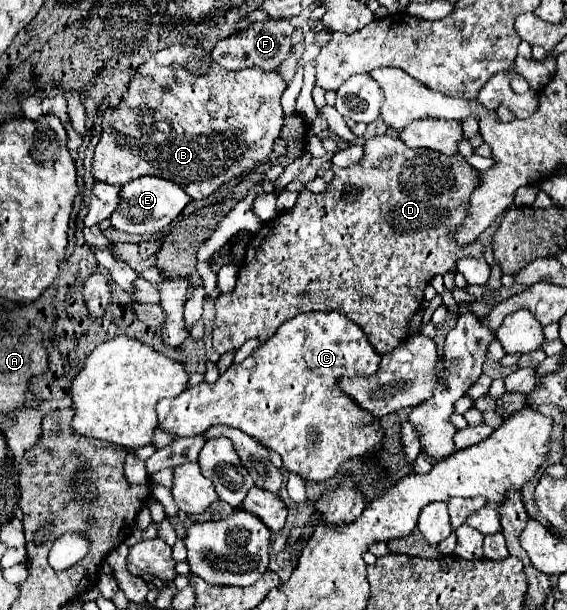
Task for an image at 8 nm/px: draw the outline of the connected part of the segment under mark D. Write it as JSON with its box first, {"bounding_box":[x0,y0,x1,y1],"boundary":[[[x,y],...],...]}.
{"bounding_box":[212,136,484,354],"boundary":[[[374,136],[368,138],[364,142],[364,156],[358,164],[348,166],[348,168],[338,168],[334,164],[330,164],[330,170],[334,172],[334,180],[328,184],[328,190],[324,194],[310,194],[308,190],[302,190],[298,194],[296,206],[280,212],[276,218],[272,218],[270,222],[266,222],[250,240],[250,244],[246,246],[246,256],[244,256],[244,264],[238,272],[238,280],[236,280],[236,288],[228,294],[220,294],[216,298],[216,322],[214,322],[214,332],[212,332],[212,342],[214,342],[214,350],[218,354],[224,354],[228,350],[238,350],[248,338],[260,338],[262,342],[270,340],[278,326],[284,324],[286,320],[304,314],[304,312],[340,312],[344,316],[348,316],[352,322],[356,322],[368,336],[370,344],[376,348],[376,352],[386,354],[390,350],[394,350],[404,338],[406,338],[406,320],[414,316],[414,312],[418,312],[422,300],[424,300],[424,288],[426,284],[436,276],[436,274],[446,274],[446,272],[456,272],[456,262],[460,258],[482,258],[484,256],[484,246],[474,240],[472,244],[466,246],[458,246],[454,236],[460,228],[460,224],[464,222],[464,218],[468,216],[468,200],[476,188],[476,180],[480,180],[480,170],[476,170],[474,166],[470,166],[464,156],[454,154],[454,156],[442,156],[440,152],[432,152],[432,150],[424,150],[424,148],[408,148],[404,146],[404,142],[396,136]]]}

